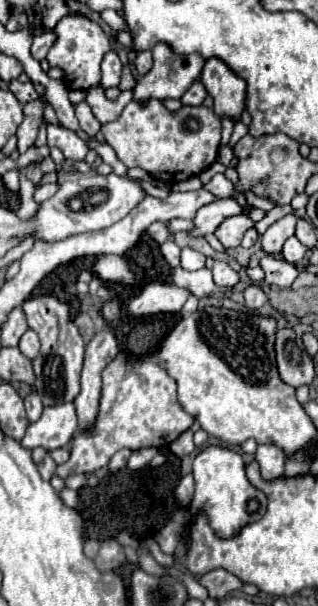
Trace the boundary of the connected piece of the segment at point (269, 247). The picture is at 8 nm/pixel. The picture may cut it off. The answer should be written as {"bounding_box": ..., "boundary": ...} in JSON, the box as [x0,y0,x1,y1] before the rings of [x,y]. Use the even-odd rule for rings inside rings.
{"bounding_box":[260,215,296,255],"boundary":[[[286,215],[282,219],[278,219],[276,223],[272,223],[262,235],[260,235],[260,243],[264,253],[268,255],[280,255],[282,253],[282,245],[288,237],[294,235],[294,227],[296,227],[296,215]]]}

